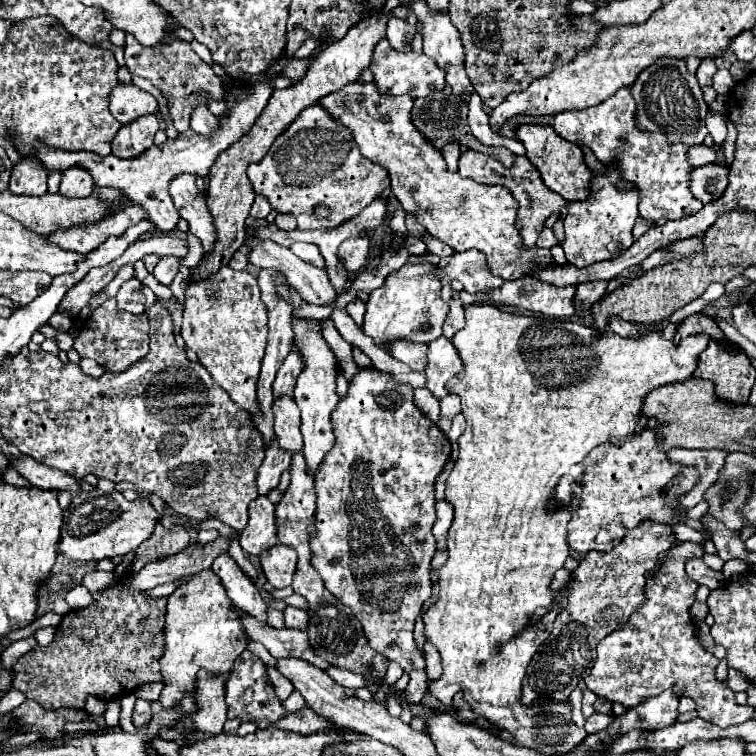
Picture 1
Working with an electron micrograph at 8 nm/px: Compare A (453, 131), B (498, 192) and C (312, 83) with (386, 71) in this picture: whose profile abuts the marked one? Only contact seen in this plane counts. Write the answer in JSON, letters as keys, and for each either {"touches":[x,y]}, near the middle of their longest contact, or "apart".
{"A":{"touches":[430,93]},"B":{"touches":[389,94]},"C":{"touches":[373,50]}}

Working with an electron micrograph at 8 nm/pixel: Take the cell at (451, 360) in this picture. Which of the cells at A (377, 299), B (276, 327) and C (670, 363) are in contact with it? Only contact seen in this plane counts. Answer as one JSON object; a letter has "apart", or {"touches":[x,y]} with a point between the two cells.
{"A":{"touches":[435,338]},"B":"apart","C":{"touches":[462,366]}}

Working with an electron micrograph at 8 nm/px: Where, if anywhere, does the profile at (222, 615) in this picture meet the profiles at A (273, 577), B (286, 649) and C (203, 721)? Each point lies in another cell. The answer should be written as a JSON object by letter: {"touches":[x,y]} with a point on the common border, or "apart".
{"A":"apart","B":{"touches":[242,624]},"C":{"touches":[207,673]}}

